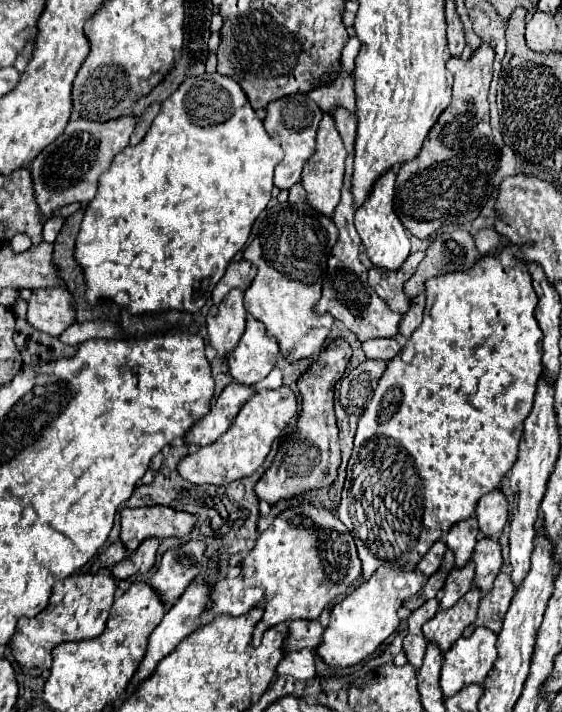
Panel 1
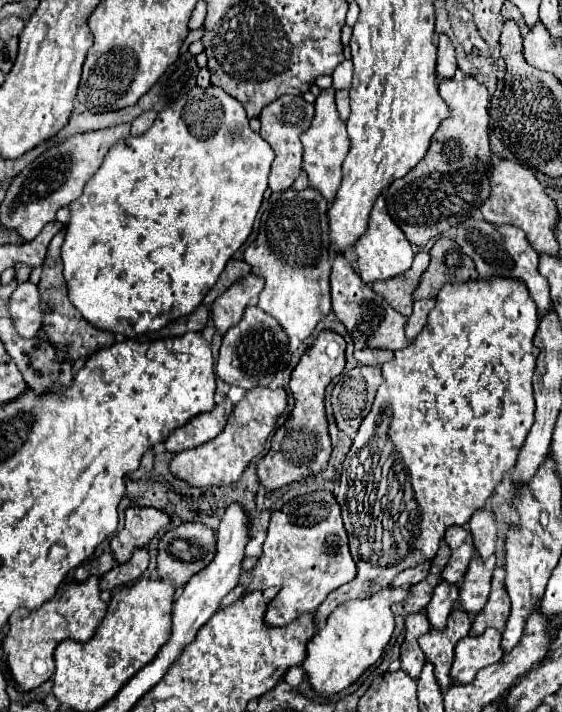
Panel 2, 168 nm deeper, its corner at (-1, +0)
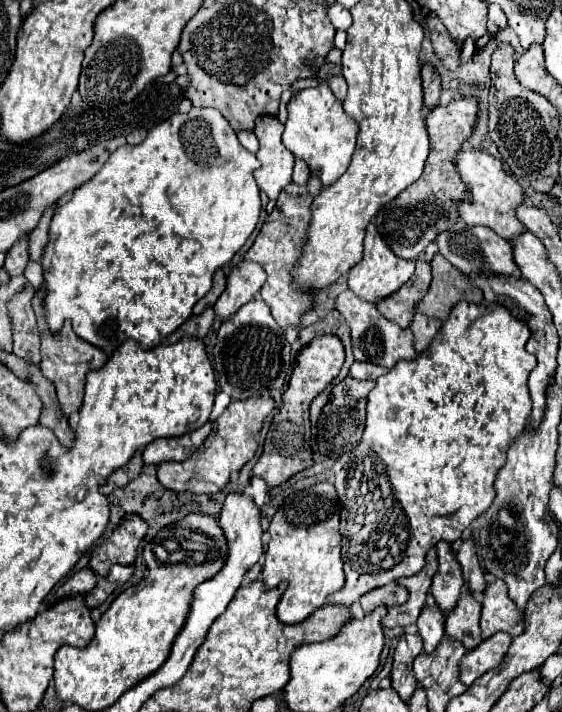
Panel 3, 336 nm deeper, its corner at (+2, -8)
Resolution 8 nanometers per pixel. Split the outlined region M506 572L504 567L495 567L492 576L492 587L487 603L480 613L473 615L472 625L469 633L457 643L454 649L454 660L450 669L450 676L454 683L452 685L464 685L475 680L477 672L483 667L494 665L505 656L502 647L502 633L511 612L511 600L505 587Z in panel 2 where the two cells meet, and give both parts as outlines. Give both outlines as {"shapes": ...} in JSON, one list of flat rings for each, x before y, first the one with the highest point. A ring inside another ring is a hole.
{"shapes":[[[495,567,488,601,483,606,483,610,472,617,469,630,471,635,481,635,488,628,497,629,501,634,504,632,512,607,505,587,505,577,504,567]],[[485,629,481,635,463,637,454,649,450,669,452,685,464,685,475,680,483,667,494,665,505,656,501,647,502,634,497,629]]]}

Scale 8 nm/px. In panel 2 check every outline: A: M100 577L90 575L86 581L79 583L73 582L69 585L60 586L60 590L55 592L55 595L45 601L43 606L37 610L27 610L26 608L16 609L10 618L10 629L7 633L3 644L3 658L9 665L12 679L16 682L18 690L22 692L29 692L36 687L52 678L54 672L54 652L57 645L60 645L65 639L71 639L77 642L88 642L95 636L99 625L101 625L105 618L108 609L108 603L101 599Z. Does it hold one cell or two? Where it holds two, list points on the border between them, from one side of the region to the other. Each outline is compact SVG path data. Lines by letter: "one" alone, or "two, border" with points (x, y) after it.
A: one

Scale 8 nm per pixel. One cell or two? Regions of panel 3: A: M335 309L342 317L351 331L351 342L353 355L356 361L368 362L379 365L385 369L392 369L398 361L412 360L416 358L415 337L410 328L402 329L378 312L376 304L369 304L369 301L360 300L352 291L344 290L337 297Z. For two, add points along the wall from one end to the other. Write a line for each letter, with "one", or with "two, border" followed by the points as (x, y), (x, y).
A: one

